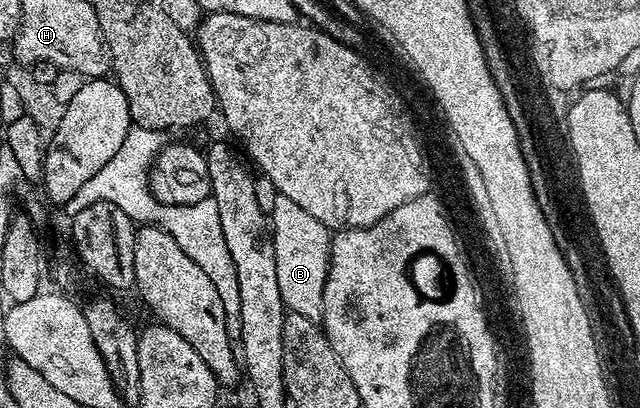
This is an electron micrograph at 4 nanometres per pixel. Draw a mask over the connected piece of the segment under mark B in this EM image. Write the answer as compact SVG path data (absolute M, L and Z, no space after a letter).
M277 194L270 214L270 237L276 254L276 275L280 296L288 312L302 314L319 323L323 319L322 294L328 277L333 233L318 218L310 218L291 198Z

